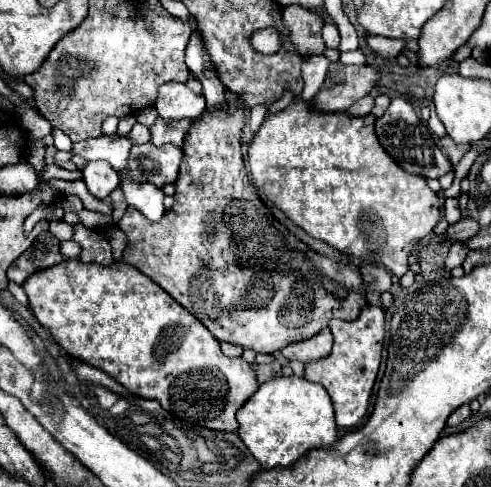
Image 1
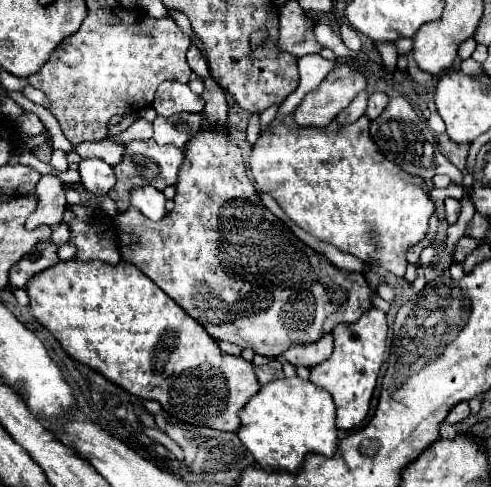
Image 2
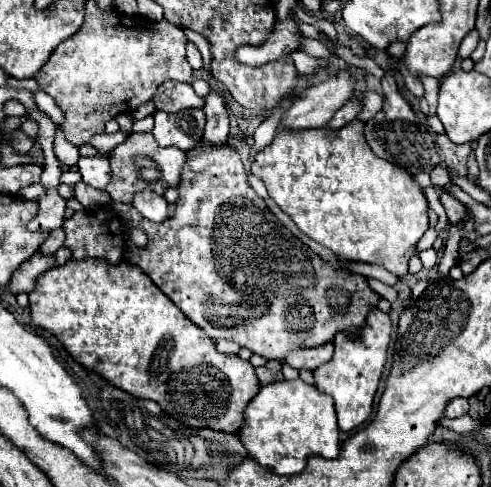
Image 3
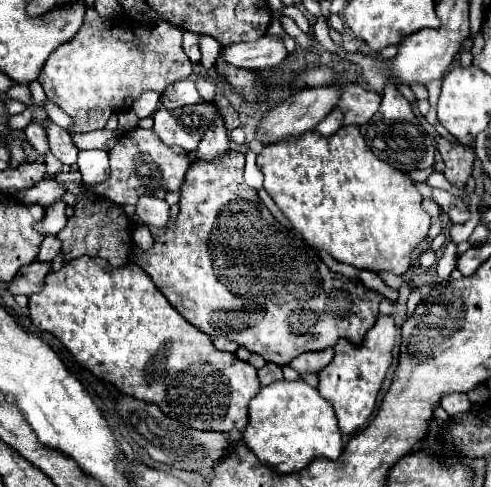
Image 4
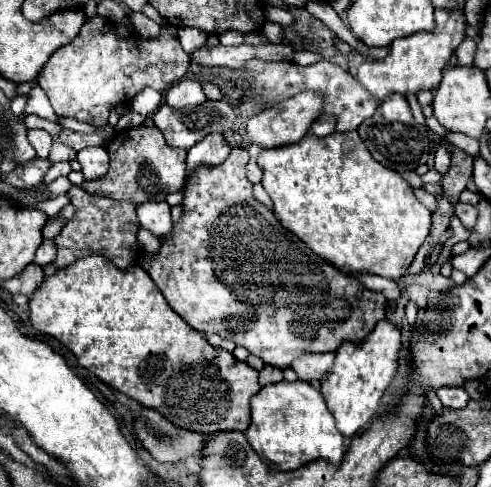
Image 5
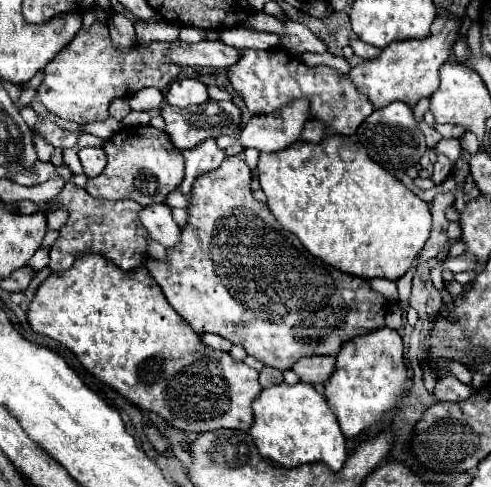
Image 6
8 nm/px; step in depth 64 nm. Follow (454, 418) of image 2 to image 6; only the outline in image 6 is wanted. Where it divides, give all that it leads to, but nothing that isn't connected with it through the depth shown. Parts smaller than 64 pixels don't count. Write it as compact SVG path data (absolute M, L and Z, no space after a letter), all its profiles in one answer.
M442 374L440 380L436 382L434 396L442 402L462 402L472 394L472 388L462 384L454 374Z

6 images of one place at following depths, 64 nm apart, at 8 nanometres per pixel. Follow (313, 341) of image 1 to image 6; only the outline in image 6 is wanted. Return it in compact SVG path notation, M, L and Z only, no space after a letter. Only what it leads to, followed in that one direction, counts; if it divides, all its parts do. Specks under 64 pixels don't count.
M306 356L300 358L292 366L292 370L300 376L302 382L316 384L316 382L326 382L332 376L334 364L336 364L334 356Z

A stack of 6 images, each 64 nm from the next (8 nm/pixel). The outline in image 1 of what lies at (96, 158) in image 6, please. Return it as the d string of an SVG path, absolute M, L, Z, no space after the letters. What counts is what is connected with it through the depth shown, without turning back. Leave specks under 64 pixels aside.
M88 162L82 174L90 194L96 198L106 198L118 186L118 172L108 162Z

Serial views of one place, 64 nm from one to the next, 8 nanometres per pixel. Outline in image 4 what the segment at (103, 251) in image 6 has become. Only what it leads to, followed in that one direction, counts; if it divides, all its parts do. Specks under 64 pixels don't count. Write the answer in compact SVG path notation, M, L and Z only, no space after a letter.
M80 200L78 206L74 208L74 216L68 218L66 226L58 232L58 238L62 242L62 252L66 254L66 260L88 254L88 256L106 258L112 266L122 266L126 264L128 254L132 250L130 230L132 224L130 218L124 214L122 206L110 200L96 200L96 202Z

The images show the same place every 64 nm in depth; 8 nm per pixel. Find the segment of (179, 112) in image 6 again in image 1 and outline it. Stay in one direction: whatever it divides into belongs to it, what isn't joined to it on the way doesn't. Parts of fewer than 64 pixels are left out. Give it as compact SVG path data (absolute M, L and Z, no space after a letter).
M158 118L152 126L150 126L150 142L154 146L162 146L162 144L174 144L174 146L182 146L182 140L190 128L192 120L176 120L176 122L164 122L162 118Z

